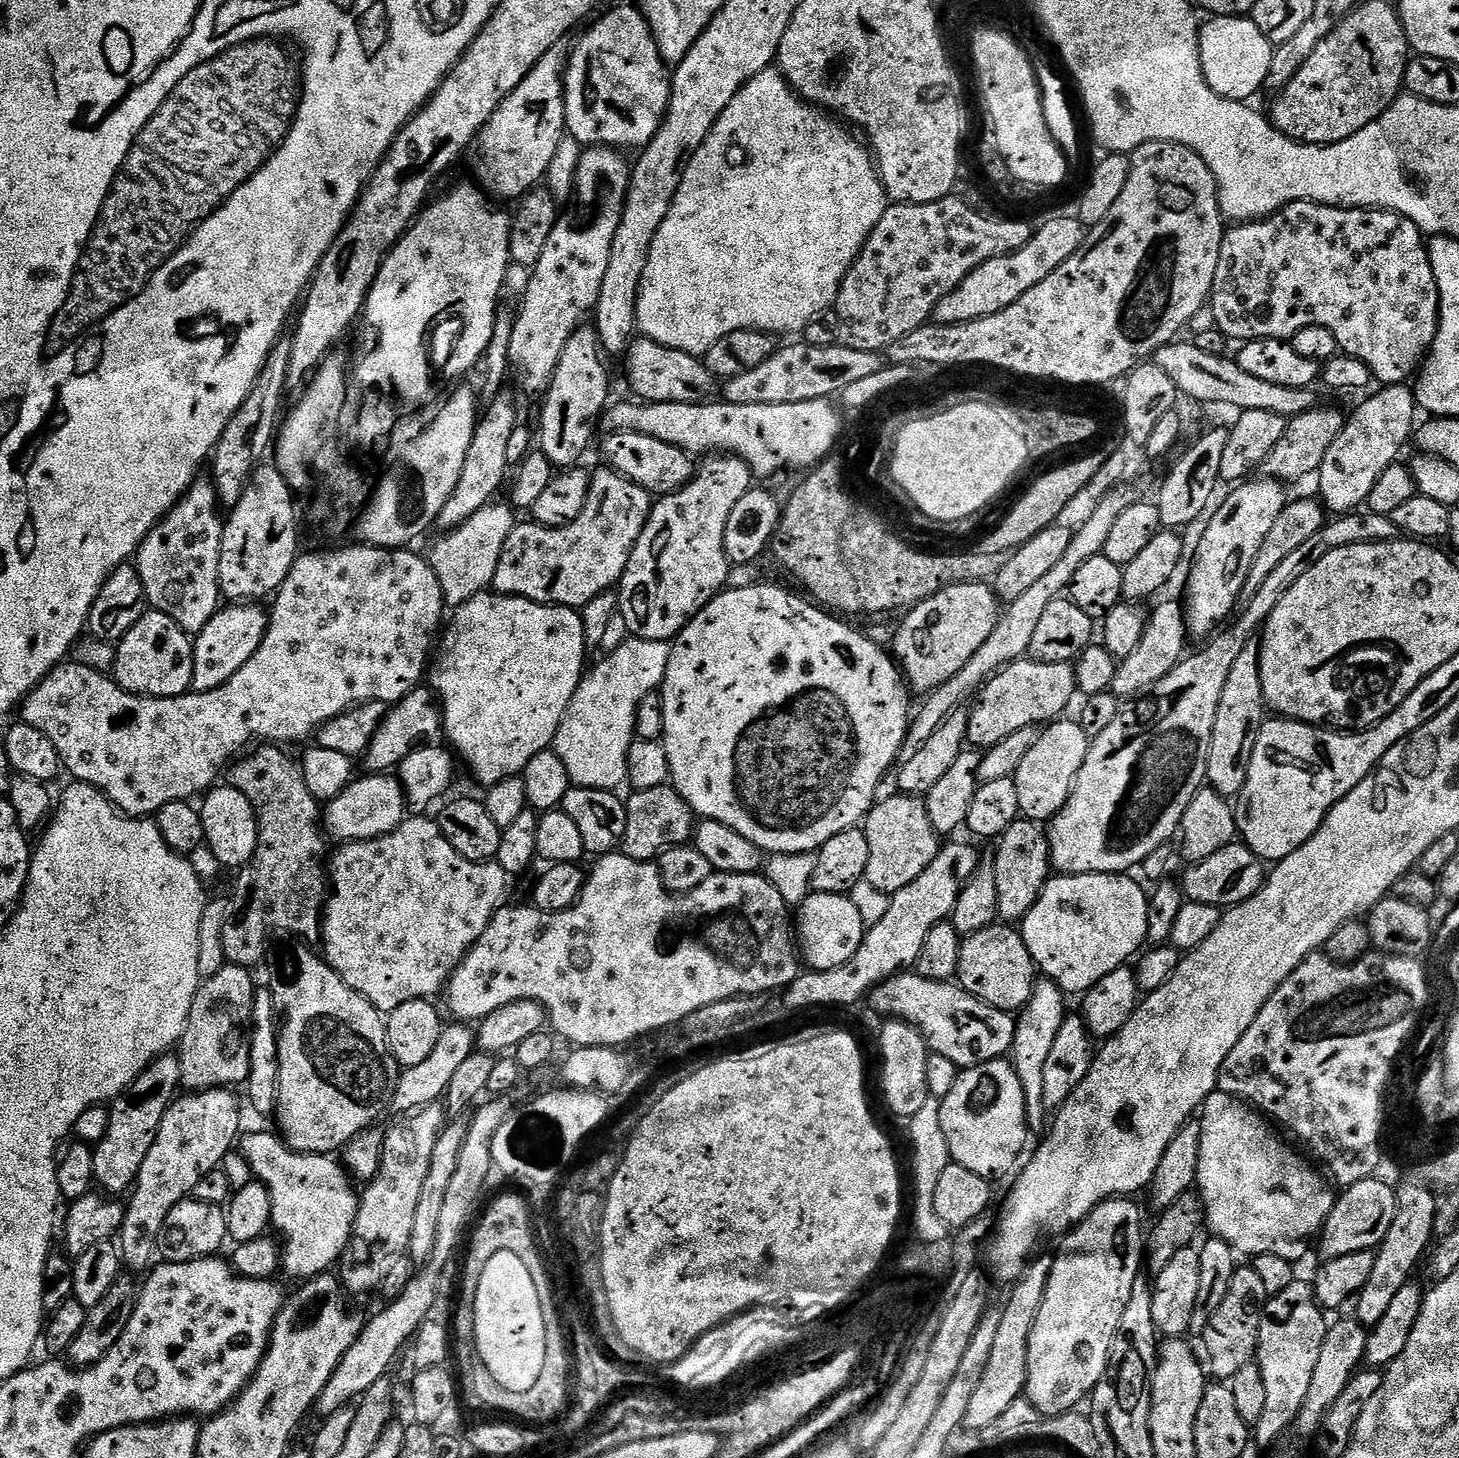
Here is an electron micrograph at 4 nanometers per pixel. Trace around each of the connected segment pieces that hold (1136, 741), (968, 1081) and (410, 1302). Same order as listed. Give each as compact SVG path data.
M1357 510L1329 519L1298 550L1292 551L1262 582L1258 594L1247 599L1248 605L1239 613L1240 621L1229 632L1221 631L1213 635L1203 645L1201 652L1185 655L1176 665L1171 676L1167 676L1155 685L1156 697L1144 708L1144 717L1140 717L1134 709L1121 707L1118 718L1102 730L1088 746L1082 770L1076 775L1076 785L1072 788L1072 797L1066 806L1053 816L1047 825L1048 845L1052 855L1052 867L1057 873L1066 876L1081 876L1091 872L1110 872L1124 874L1135 866L1143 865L1148 856L1153 856L1169 843L1171 836L1177 835L1182 818L1190 806L1190 802L1205 787L1208 778L1208 755L1210 754L1210 738L1214 718L1218 714L1218 698L1222 694L1222 686L1226 686L1226 674L1230 674L1230 666L1234 666L1238 654L1250 643L1252 636L1261 631L1264 623L1270 618L1274 606L1282 602L1286 590L1314 566L1314 562L1322 562L1330 550L1338 550L1342 546L1355 544L1373 544L1397 539L1398 533L1390 516L1374 514L1367 510Z
M1011 1059L991 1060L985 1064L976 1064L973 1068L963 1069L958 1082L954 1082L954 1090L950 1090L950 1094L946 1094L946 1098L940 1101L940 1117L942 1134L946 1134L949 1157L967 1170L972 1170L974 1174L989 1182L996 1182L999 1176L1006 1175L1012 1167L1015 1169L1021 1163L1020 1155L1028 1144L1030 1131L1022 1082L1019 1081Z
M507 1099L489 1100L489 1104L481 1103L475 1109L476 1114L473 1117L471 1115L466 1142L462 1142L462 1154L458 1154L458 1170L454 1170L454 1179L446 1189L446 1203L442 1206L442 1215L438 1221L438 1242L434 1242L434 1250L428 1263L419 1269L420 1273L405 1286L404 1293L393 1304L386 1305L372 1321L369 1319L365 1323L354 1346L346 1350L342 1362L338 1362L334 1374L330 1374L330 1382L326 1382L322 1394L316 1399L314 1408L317 1413L320 1411L321 1417L334 1414L339 1408L349 1407L353 1402L359 1401L364 1392L370 1390L370 1386L374 1386L374 1382L385 1379L396 1360L396 1355L403 1348L405 1351L406 1345L415 1337L416 1331L433 1315L436 1291L440 1288L440 1272L446 1271L448 1263L455 1258L456 1251L460 1248L460 1239L464 1236L464 1227L467 1226L468 1219L471 1218L472 1211L480 1200L480 1191L483 1190L488 1175L494 1172L491 1146L498 1128L510 1115Z

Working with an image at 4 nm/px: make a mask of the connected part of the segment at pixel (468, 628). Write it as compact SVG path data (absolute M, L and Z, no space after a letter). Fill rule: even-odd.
M492 590L479 592L474 598L466 601L462 607L455 609L451 616L452 625L449 628L447 625L443 629L442 639L439 641L438 651L435 653L434 663L430 668L430 680L432 676L430 687L438 697L438 703L442 709L442 732L445 737L448 735L449 742L447 741L447 743L450 745L451 751L463 763L464 760L468 763L468 768L478 783L484 784L483 786L491 786L508 780L512 776L520 776L524 771L526 762L530 762L530 758L534 758L534 754L549 751L553 747L558 726L570 706L570 698L574 698L576 687L579 686L586 671L586 663L584 664L586 645L582 618L579 611L574 608L561 608L554 604L539 604L521 596L501 596Z

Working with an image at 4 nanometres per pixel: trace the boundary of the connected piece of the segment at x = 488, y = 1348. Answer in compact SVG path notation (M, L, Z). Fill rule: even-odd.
M514 1253L494 1254L478 1281L477 1301L472 1315L472 1333L476 1335L478 1354L492 1375L492 1383L511 1392L525 1392L542 1378L542 1365L546 1362L546 1323L543 1322L539 1287L532 1277L533 1269Z

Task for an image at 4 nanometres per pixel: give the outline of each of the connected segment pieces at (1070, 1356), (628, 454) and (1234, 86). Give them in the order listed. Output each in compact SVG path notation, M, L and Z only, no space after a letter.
M1132 1198L1103 1200L1059 1241L1060 1257L1052 1260L1046 1294L1035 1309L1028 1343L1026 1397L1044 1416L1073 1411L1091 1397L1104 1376L1126 1302L1130 1302L1134 1282L1142 1276L1146 1236L1140 1233L1136 1202Z
M613 432L605 435L603 463L619 472L628 480L633 480L642 490L653 497L669 496L683 490L694 475L693 457L678 446L670 446L658 438L650 438L637 432Z
M1218 16L1209 21L1209 24L1205 23L1200 29L1200 61L1204 77L1219 96L1251 101L1251 96L1268 84L1268 75L1272 73L1274 45L1250 18Z

